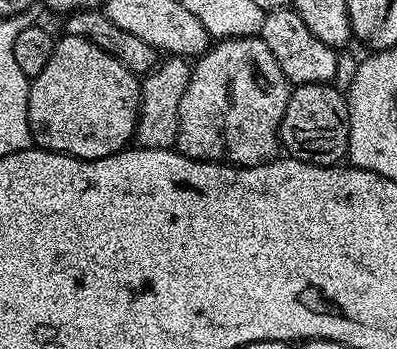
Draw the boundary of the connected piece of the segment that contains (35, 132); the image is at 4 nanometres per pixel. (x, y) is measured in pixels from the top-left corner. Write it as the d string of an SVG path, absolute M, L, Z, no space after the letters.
M62 35L60 39L54 43L51 58L47 62L47 66L43 66L43 74L32 77L29 85L29 134L32 143L36 145L36 147L45 148L49 152L58 152L64 156L74 156L80 160L107 158L111 154L121 151L122 148L126 147L126 145L133 140L133 132L137 129L137 111L140 105L141 80L133 72L128 72L123 66L123 62L111 58L111 54L99 50L99 46L95 46L89 40Z

